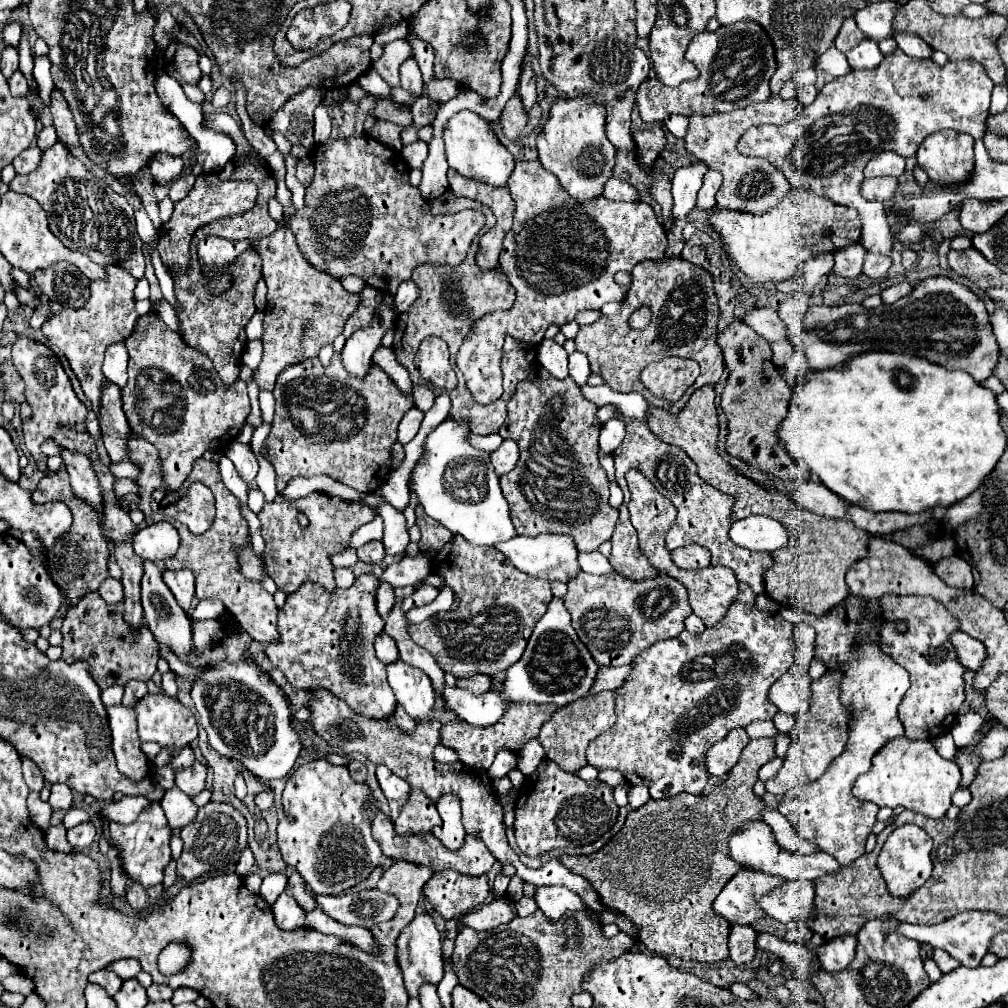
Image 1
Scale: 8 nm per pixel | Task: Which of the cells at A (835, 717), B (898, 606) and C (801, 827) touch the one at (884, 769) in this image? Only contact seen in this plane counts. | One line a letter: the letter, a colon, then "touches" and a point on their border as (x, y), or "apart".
A: apart
B: touches (916, 738)
C: touches (867, 771)

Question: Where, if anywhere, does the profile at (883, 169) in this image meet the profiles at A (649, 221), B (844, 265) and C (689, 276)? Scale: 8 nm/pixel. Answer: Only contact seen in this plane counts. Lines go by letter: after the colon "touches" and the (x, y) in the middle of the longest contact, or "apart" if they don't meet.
A: apart
B: apart
C: apart

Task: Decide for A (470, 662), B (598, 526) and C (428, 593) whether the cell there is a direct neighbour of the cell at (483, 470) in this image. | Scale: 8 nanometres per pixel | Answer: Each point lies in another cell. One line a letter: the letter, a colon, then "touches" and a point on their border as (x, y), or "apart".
A: touches (472, 543)
B: touches (508, 506)
C: apart

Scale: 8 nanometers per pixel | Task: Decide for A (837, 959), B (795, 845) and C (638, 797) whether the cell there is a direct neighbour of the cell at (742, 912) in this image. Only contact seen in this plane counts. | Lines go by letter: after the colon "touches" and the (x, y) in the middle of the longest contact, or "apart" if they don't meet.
A: apart
B: apart
C: apart

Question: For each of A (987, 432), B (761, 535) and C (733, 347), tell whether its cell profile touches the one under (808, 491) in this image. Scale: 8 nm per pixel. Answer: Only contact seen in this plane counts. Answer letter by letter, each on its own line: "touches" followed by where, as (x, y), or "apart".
A: touches (830, 490)
B: apart
C: touches (802, 480)

